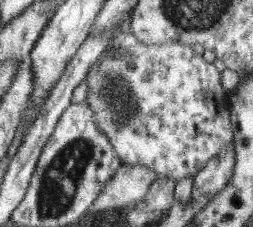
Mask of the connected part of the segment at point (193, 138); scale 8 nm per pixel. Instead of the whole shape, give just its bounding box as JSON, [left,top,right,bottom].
[84,29,235,183]

